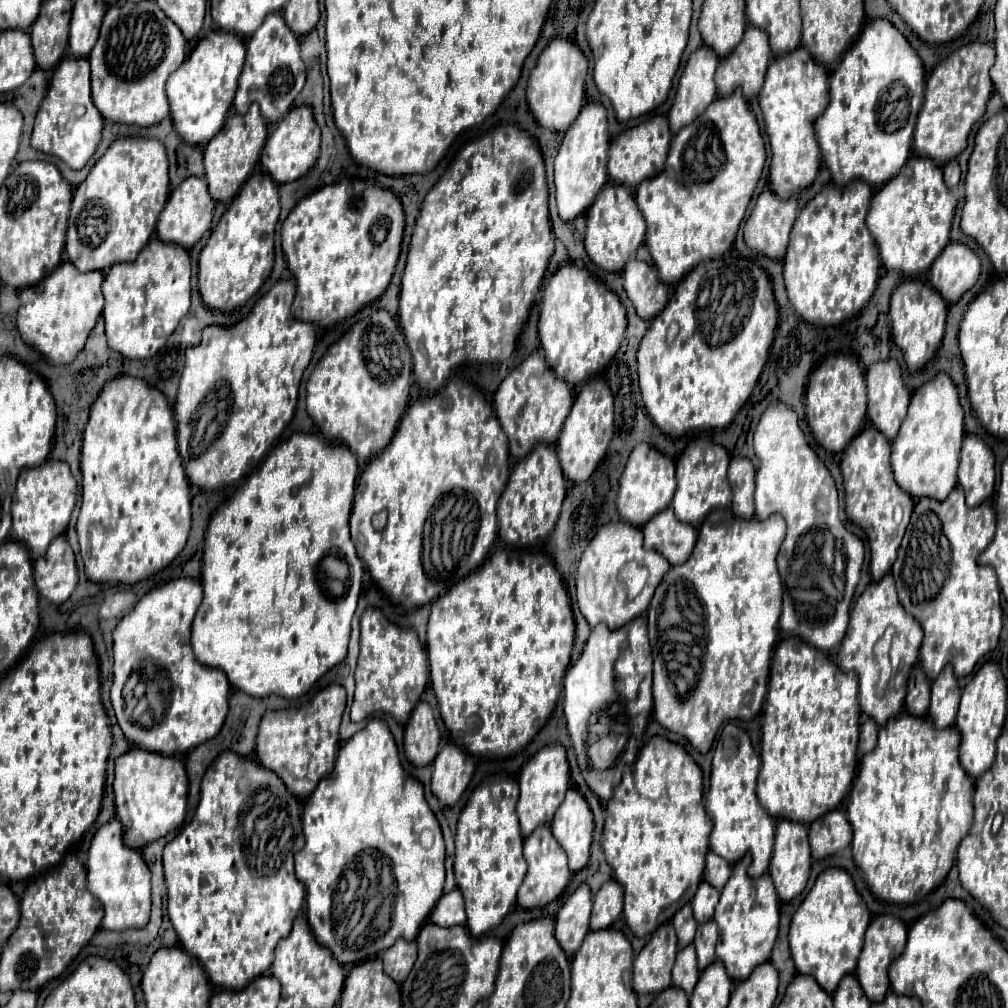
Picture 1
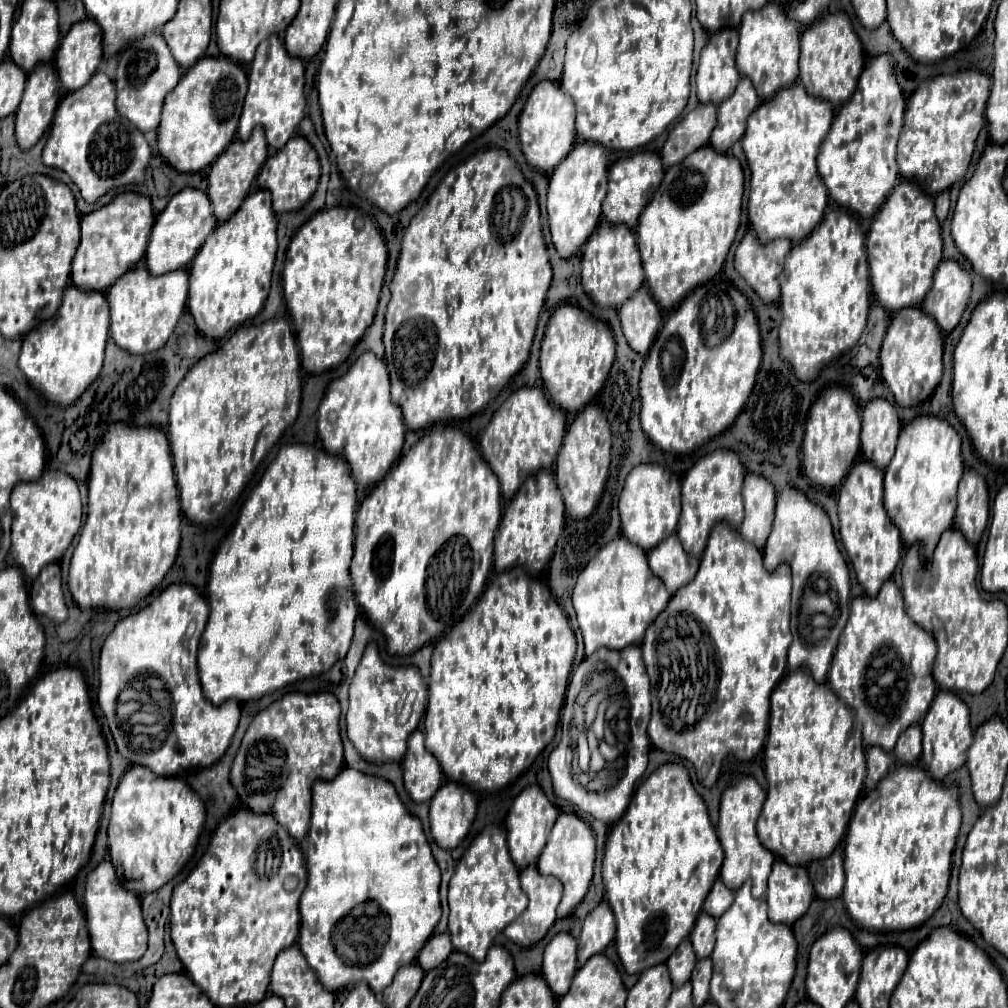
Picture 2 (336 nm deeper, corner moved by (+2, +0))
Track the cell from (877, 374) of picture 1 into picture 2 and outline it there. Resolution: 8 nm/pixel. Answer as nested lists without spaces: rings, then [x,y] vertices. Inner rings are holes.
[[[873,399],[863,407],[861,421],[861,453],[877,469],[885,469],[893,459],[897,437],[901,431],[895,407],[885,399]]]

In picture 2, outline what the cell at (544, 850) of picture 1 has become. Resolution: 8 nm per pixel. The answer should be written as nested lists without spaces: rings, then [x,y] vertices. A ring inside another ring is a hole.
[[[535,867],[521,871],[521,889],[529,897],[529,907],[505,927],[505,935],[517,945],[531,947],[541,941],[555,923],[555,911],[561,899],[561,883],[553,877],[543,877]]]

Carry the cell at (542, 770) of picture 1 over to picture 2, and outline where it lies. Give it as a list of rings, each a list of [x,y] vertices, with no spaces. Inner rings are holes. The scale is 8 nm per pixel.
[[[529,785],[515,797],[515,801],[513,801],[511,809],[509,809],[505,827],[507,827],[507,847],[509,847],[509,853],[511,853],[513,863],[519,869],[525,869],[525,867],[537,863],[541,851],[545,849],[547,835],[549,835],[557,815],[559,815],[559,811],[551,805],[551,801],[545,797],[545,793],[541,791],[539,785]]]

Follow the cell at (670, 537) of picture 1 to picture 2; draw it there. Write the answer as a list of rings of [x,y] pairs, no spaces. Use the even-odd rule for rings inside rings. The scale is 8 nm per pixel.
[[[677,535],[661,541],[653,551],[647,553],[647,559],[651,571],[665,583],[671,595],[691,583],[699,567],[699,559],[683,551]]]

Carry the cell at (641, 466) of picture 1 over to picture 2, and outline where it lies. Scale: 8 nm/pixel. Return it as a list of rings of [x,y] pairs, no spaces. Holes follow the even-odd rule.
[[[647,463],[637,465],[621,491],[619,499],[619,513],[621,513],[621,533],[635,545],[639,545],[643,551],[651,551],[661,543],[661,539],[667,539],[675,533],[679,513],[681,513],[681,483],[679,479],[663,469],[661,465]]]

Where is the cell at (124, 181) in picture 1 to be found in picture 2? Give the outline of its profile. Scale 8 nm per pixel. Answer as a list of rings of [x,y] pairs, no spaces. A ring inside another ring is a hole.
[[[117,195],[109,205],[81,217],[81,245],[73,257],[71,281],[81,291],[105,291],[125,271],[133,269],[143,257],[149,243],[155,213],[151,199],[143,195]]]

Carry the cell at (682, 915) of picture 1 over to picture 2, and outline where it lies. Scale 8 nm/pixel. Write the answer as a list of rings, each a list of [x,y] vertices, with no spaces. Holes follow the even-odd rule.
[[[685,939],[667,961],[671,979],[673,979],[673,987],[681,987],[683,983],[687,983],[691,979],[691,971],[695,967],[695,961],[697,961],[697,957],[693,953],[693,947],[691,947],[689,939]]]

